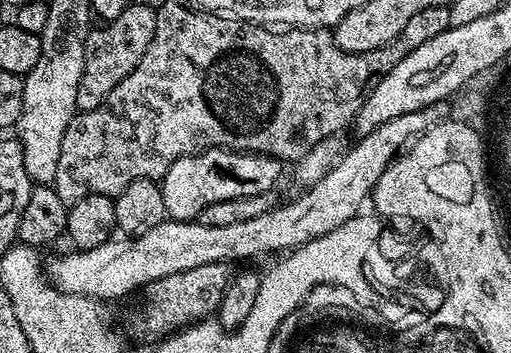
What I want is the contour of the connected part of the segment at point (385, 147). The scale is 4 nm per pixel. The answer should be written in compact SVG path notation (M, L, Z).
M437 107L425 108L419 112L413 112L412 114L400 114L400 118L392 118L392 122L384 122L380 126L376 126L376 130L372 130L372 134L363 136L361 138L355 139L355 144L347 147L346 153L342 155L341 160L332 170L328 170L328 174L324 174L324 178L320 178L320 182L309 185L305 189L306 192L303 194L299 200L294 200L291 204L286 204L286 202L279 203L277 208L268 210L268 214L259 214L257 218L252 218L248 222L236 222L232 226L204 226L203 224L197 223L192 220L171 220L166 219L164 222L160 222L160 226L152 226L152 230L146 231L142 236L136 236L133 238L111 238L108 242L104 242L100 246L96 246L92 250L83 252L81 250L69 250L63 256L54 256L51 260L48 260L48 279L55 288L58 288L62 292L67 292L68 294L80 294L81 296L92 296L95 299L101 301L111 302L117 296L126 296L129 292L134 292L137 290L145 289L147 284L156 282L160 278L168 278L168 274L176 274L177 272L183 272L184 270L192 270L196 266L204 266L205 264L230 264L235 262L234 260L250 260L253 256L262 256L265 252L278 252L274 254L285 254L295 248L298 248L302 244L307 244L312 242L316 238L324 238L324 234L332 234L332 230L336 230L336 226L344 226L344 222L351 220L353 216L359 215L363 211L362 203L369 201L371 199L376 182L380 178L380 174L384 174L384 170L388 167L390 163L409 145L411 142L418 139L419 136L425 134L430 128L434 127L435 124L439 123L440 115L438 116L439 109Z

